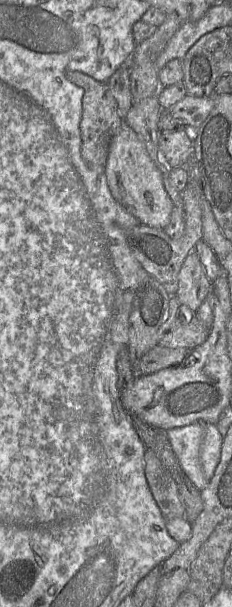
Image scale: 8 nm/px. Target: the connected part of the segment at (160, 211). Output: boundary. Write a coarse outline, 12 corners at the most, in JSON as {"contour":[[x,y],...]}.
{"contour":[[124,122],[110,142],[112,196],[140,223],[168,225],[162,173]]}

